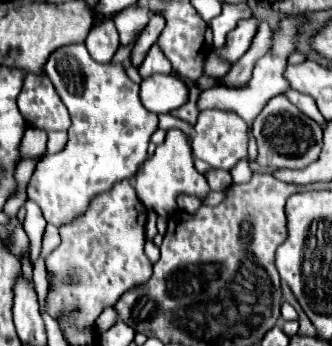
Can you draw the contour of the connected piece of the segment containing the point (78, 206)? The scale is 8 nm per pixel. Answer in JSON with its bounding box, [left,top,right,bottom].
[28,44,158,226]

